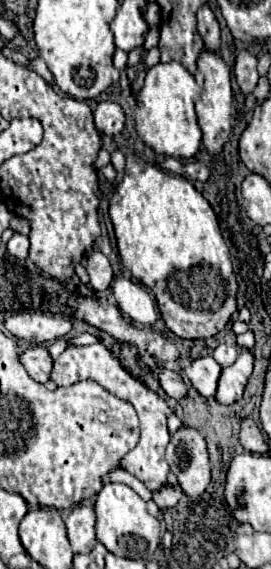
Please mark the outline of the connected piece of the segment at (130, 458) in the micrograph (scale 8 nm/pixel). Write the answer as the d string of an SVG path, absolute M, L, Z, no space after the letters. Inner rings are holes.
M97 342L93 346L71 346L71 348L67 348L55 360L55 366L53 366L53 372L51 372L51 380L57 386L71 386L71 384L75 384L75 380L97 380L105 390L109 390L115 396L131 402L135 406L137 414L139 414L139 420L141 420L141 440L131 452L127 452L123 456L121 468L125 468L129 474L139 478L151 492L155 492L155 490L165 486L167 472L169 472L169 466L165 462L165 446L169 444L167 414L171 410L169 410L167 402L157 392L153 392L141 380L131 376L131 372L127 372L123 368L121 360L101 342Z

